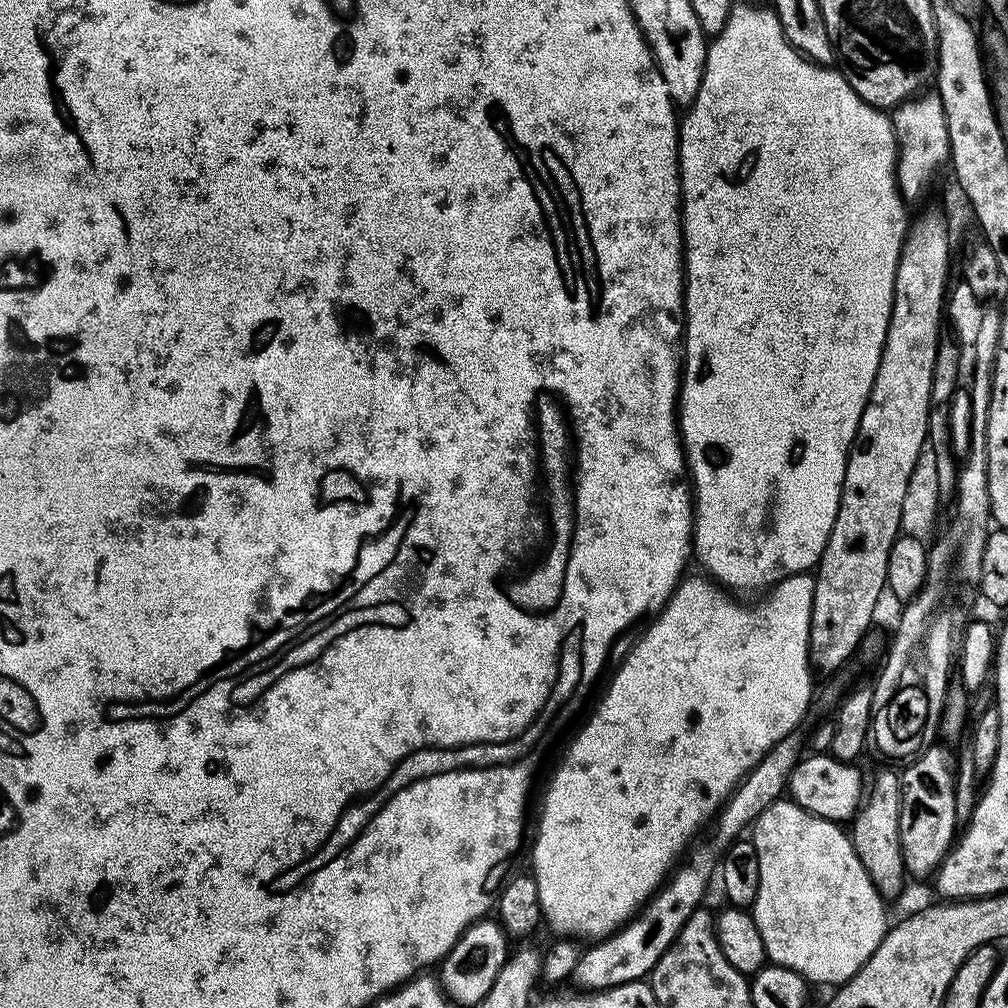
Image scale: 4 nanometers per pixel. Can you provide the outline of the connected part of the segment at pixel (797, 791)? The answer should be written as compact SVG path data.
M830 754L805 755L790 775L787 789L791 799L810 814L823 820L848 822L860 811L862 797L866 792L866 780L852 762L836 760Z

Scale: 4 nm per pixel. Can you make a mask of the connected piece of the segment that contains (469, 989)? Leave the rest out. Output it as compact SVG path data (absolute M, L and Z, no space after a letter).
M485 918L471 924L444 957L438 968L438 979L453 1005L475 1006L486 998L504 961L510 955L510 940L495 919Z

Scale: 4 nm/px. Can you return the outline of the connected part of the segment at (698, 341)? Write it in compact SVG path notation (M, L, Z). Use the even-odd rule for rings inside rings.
M733 3L732 12L726 18L726 26L716 36L711 37L708 45L708 57L704 63L702 82L692 104L687 105L688 112L679 117L680 126L680 225L684 228L684 339L682 341L682 375L680 377L680 398L678 401L678 427L680 443L684 445L686 472L690 477L690 491L694 497L694 527L692 546L694 560L697 560L725 589L736 592L760 592L771 589L779 580L787 576L799 576L815 569L820 563L820 555L830 538L834 518L840 505L840 490L844 482L844 471L848 465L850 449L856 438L856 427L860 424L862 410L868 401L874 378L878 374L878 362L886 342L886 330L892 313L892 295L896 263L900 261L900 247L904 245L906 219L904 220L905 201L896 182L896 131L887 111L866 103L846 82L843 71L832 66L816 64L801 54L788 41L775 11L771 7L759 8L756 4Z

